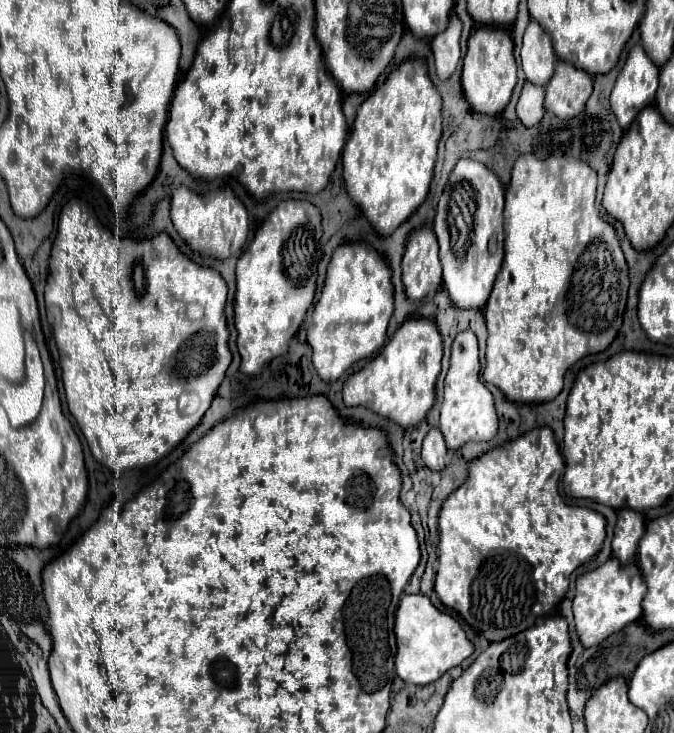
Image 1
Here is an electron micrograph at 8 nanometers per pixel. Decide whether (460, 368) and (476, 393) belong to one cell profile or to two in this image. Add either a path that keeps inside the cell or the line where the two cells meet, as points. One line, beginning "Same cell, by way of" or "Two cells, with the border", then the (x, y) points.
Same cell, by way of (466, 381)

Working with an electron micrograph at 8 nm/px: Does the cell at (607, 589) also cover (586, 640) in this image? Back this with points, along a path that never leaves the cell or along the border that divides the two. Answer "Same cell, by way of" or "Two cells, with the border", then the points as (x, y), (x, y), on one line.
Same cell, by way of (606, 621), (598, 632)

